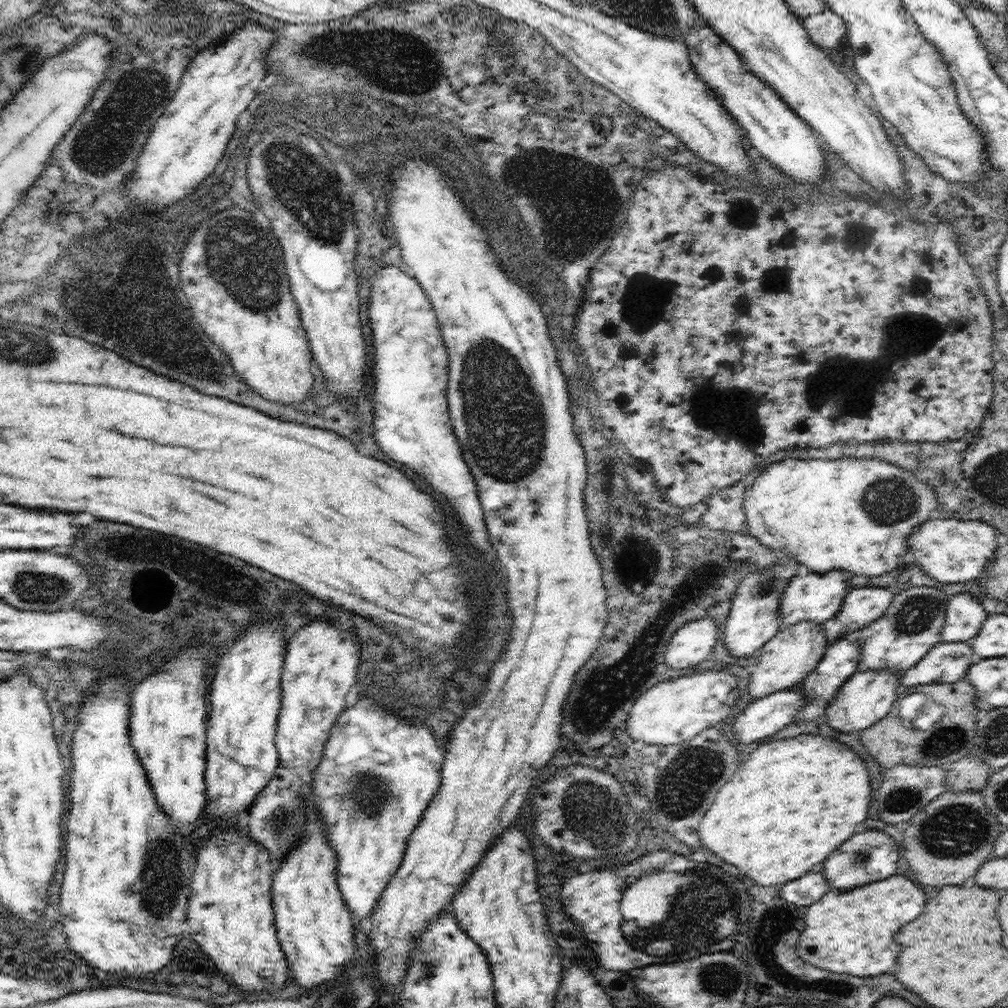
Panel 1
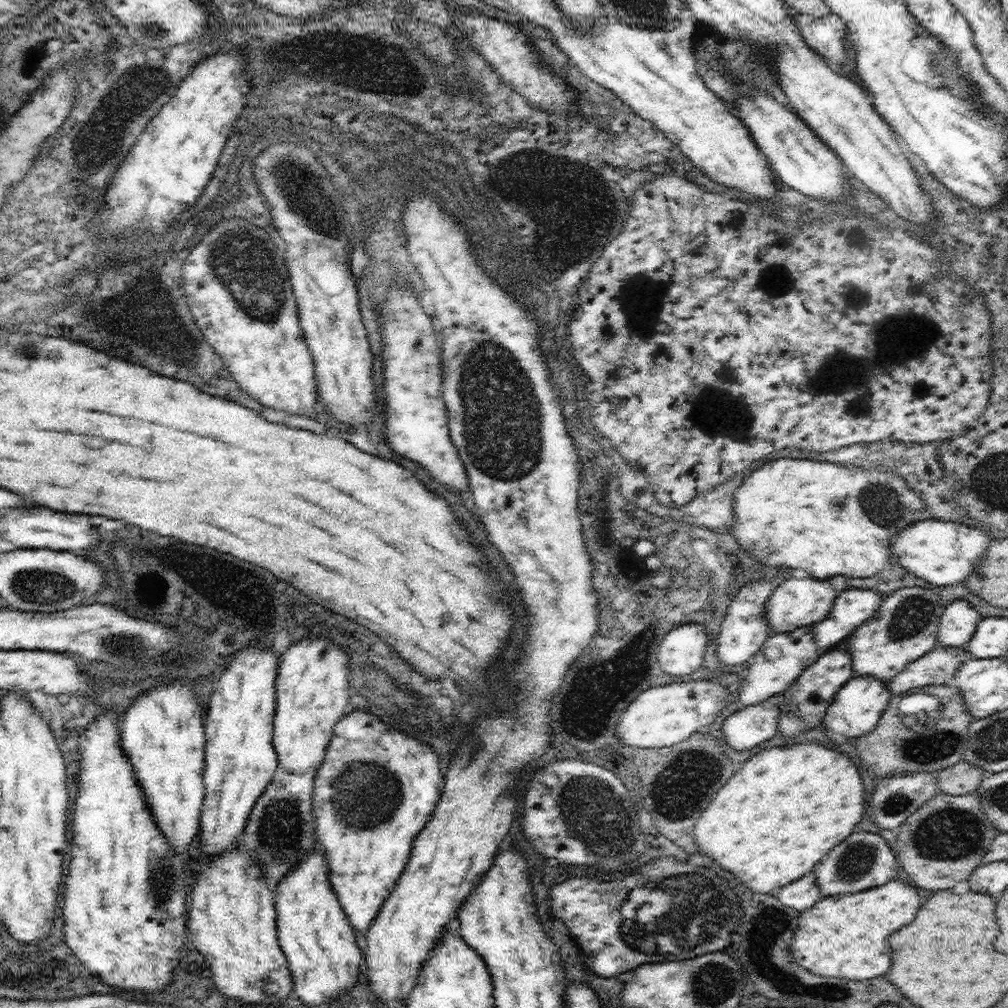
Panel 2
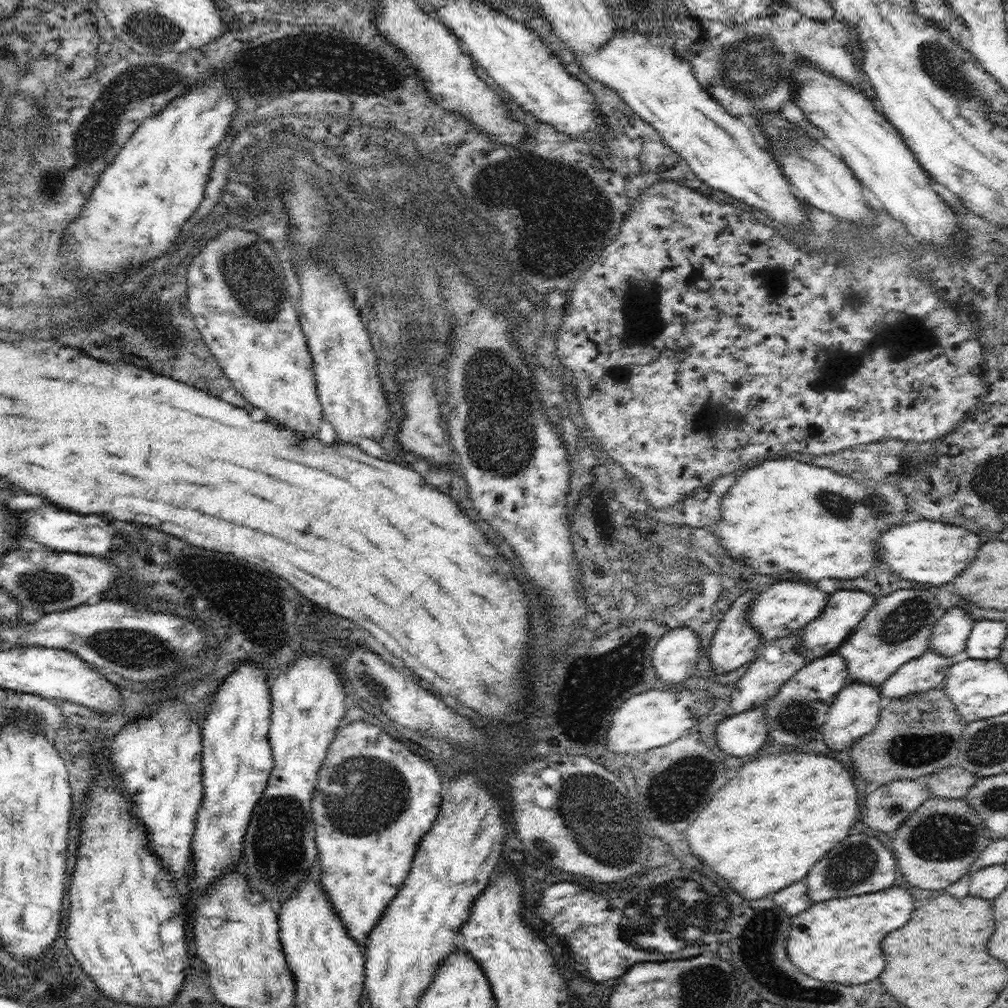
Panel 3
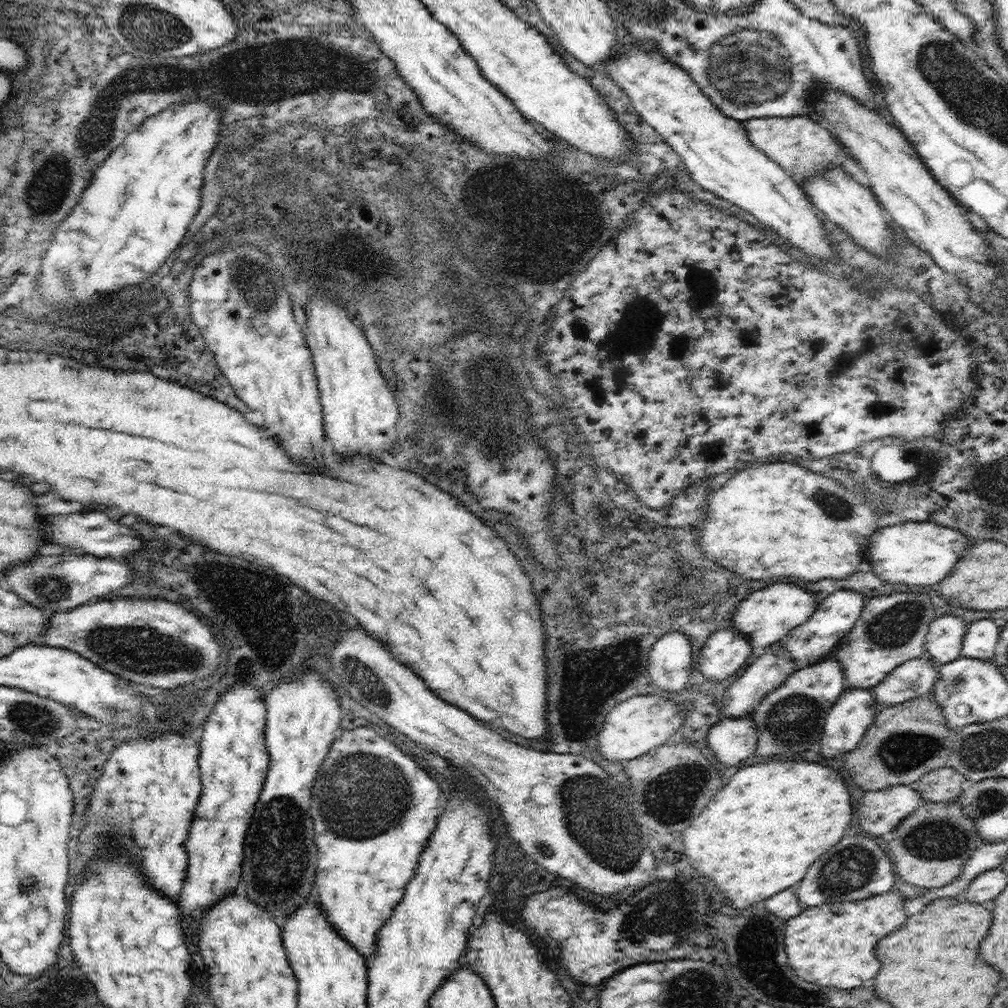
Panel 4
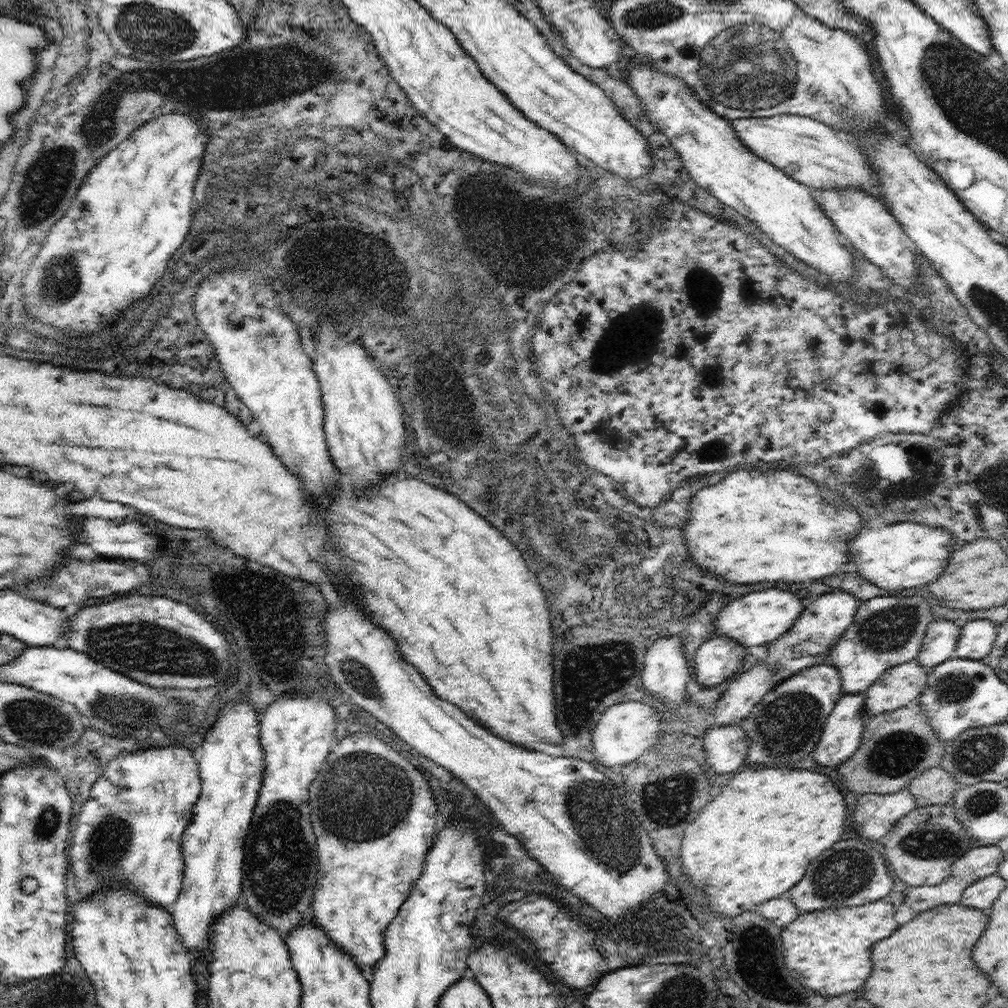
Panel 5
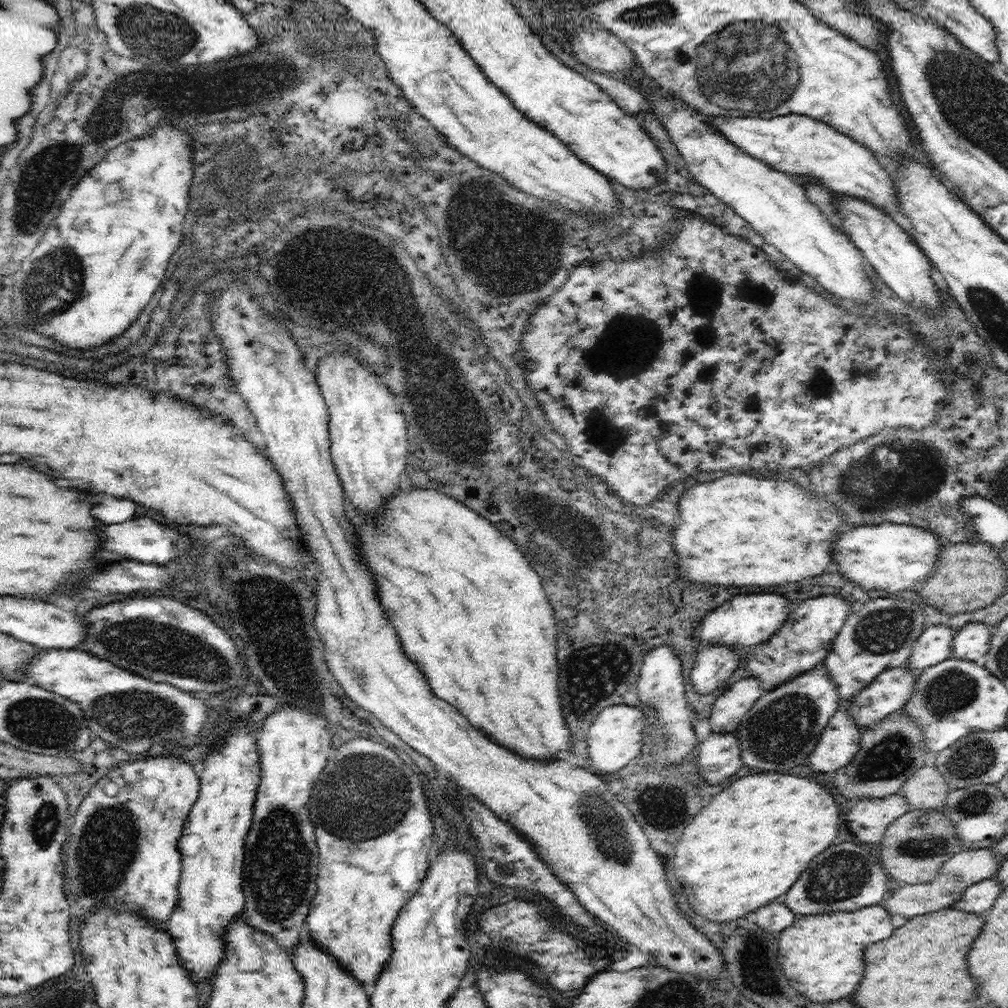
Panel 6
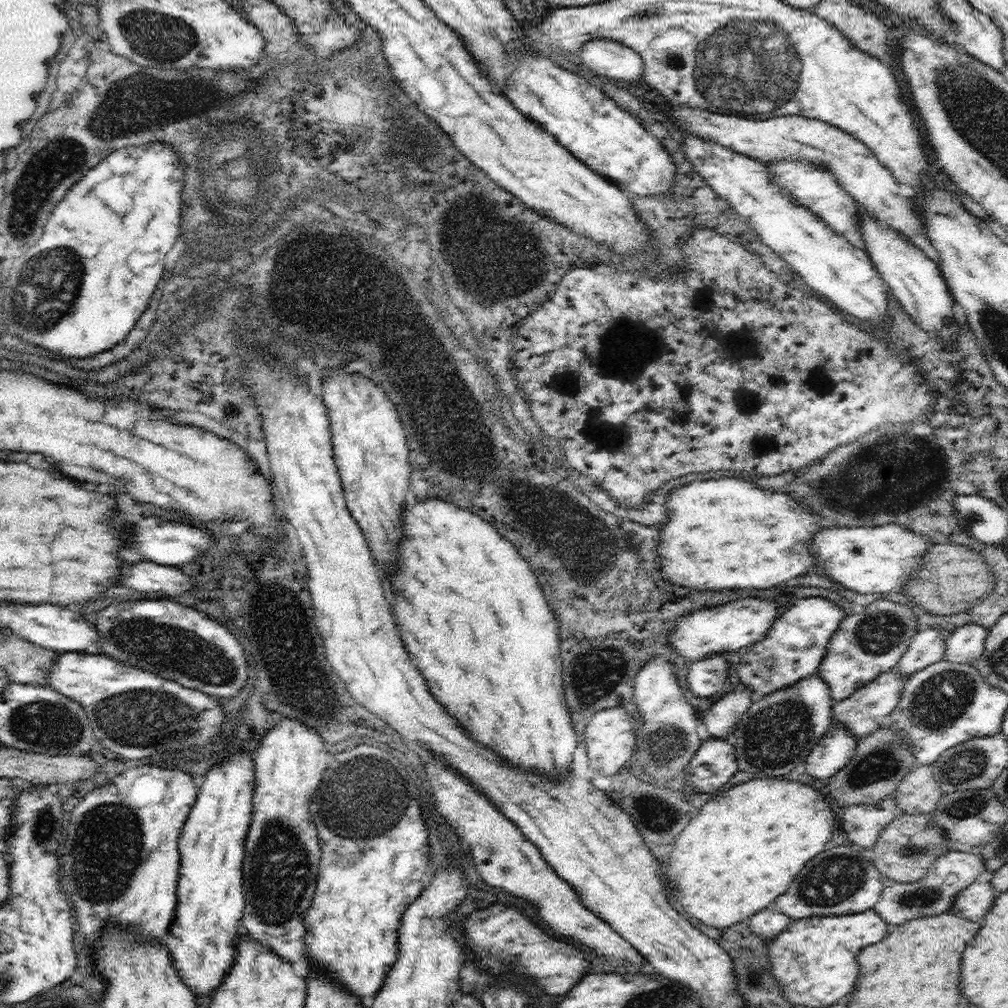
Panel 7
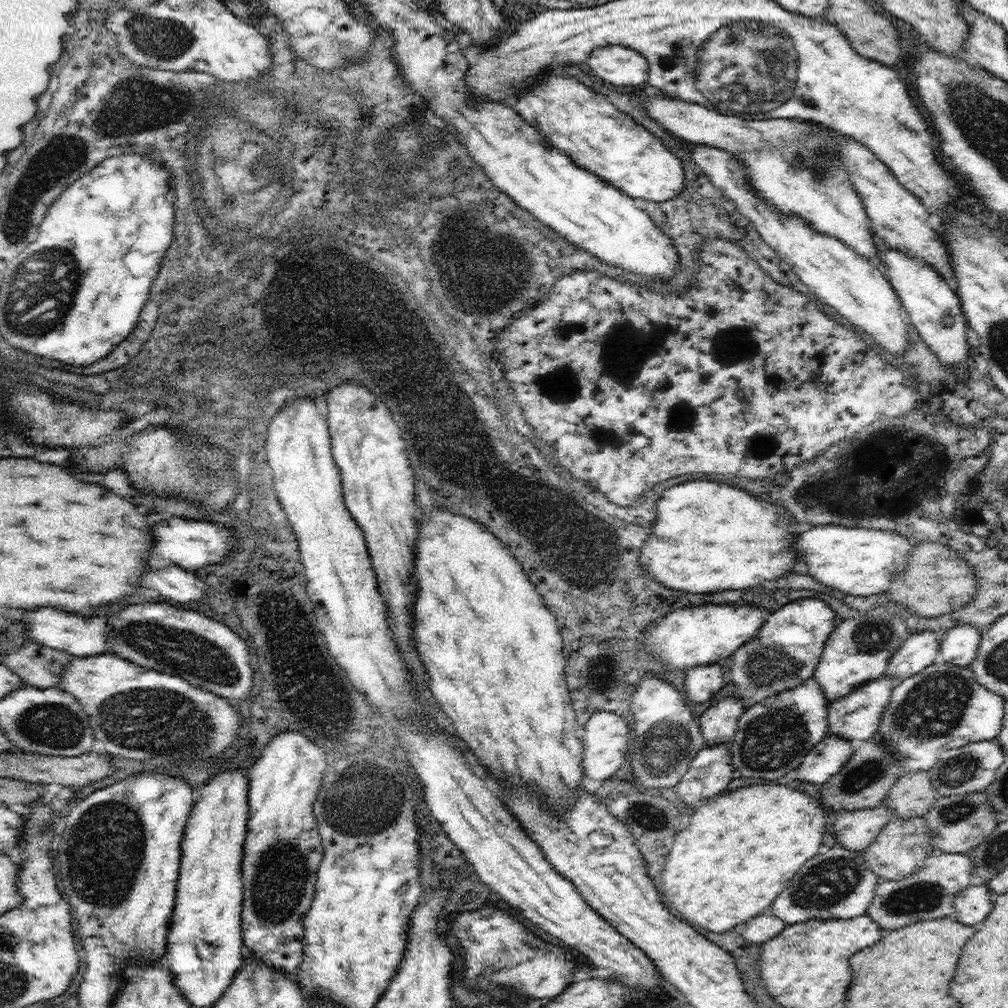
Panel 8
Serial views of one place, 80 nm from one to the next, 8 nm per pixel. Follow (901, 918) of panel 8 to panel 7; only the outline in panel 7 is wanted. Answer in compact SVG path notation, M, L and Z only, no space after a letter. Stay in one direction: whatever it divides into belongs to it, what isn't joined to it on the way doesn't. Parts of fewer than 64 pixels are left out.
M948 851L932 863L923 879L919 881L907 883L887 881L886 886L881 890L878 904L873 907L874 911L880 915L880 919L886 921L886 924L898 925L898 927L913 919L953 912L952 906L958 893L974 883L984 871L985 860L978 851Z

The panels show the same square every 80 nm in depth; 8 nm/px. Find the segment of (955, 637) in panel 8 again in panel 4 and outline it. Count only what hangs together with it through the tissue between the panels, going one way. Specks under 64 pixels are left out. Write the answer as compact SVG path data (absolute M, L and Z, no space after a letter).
M988 618L969 624L962 641L960 657L987 661L992 659L1000 633L1001 626Z

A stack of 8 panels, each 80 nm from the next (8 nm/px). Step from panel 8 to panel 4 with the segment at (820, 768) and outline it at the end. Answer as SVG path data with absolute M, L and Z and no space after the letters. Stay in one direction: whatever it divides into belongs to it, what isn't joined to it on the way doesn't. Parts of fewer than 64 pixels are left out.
M846 686L845 691L838 697L838 700L832 705L828 712L821 733L820 752L824 758L834 758L842 756L854 750L860 741L864 738L865 732L871 726L877 713L877 707L871 689L849 688Z

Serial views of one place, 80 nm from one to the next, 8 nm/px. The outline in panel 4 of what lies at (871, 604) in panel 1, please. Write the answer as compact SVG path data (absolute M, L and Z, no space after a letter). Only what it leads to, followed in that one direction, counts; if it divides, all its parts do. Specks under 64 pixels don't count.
M840 588L820 601L816 605L816 610L812 612L812 616L804 624L794 627L788 638L783 641L785 651L795 662L793 670L800 670L806 665L832 656L840 641L852 630L854 623L860 618L867 599L860 594L860 591Z

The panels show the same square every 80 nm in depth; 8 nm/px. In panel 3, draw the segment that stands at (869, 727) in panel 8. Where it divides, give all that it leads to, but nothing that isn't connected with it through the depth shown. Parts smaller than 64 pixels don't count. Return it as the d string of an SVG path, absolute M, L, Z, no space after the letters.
M928 648L922 656L898 667L898 670L889 676L878 689L882 698L916 696L942 685L943 678L950 667L950 658Z

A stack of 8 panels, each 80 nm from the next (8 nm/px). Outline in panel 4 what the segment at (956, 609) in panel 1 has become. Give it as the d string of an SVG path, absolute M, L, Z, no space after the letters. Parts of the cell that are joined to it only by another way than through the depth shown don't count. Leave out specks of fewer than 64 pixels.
M940 616L930 623L925 638L925 654L930 655L937 668L960 657L967 626L962 618L956 616Z

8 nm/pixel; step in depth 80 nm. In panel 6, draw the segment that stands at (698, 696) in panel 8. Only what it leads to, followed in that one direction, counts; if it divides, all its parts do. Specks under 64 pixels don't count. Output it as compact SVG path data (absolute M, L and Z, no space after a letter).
M721 644L698 647L696 654L696 661L688 676L694 684L690 690L696 690L700 694L710 694L726 684L732 672L742 665L734 649Z

